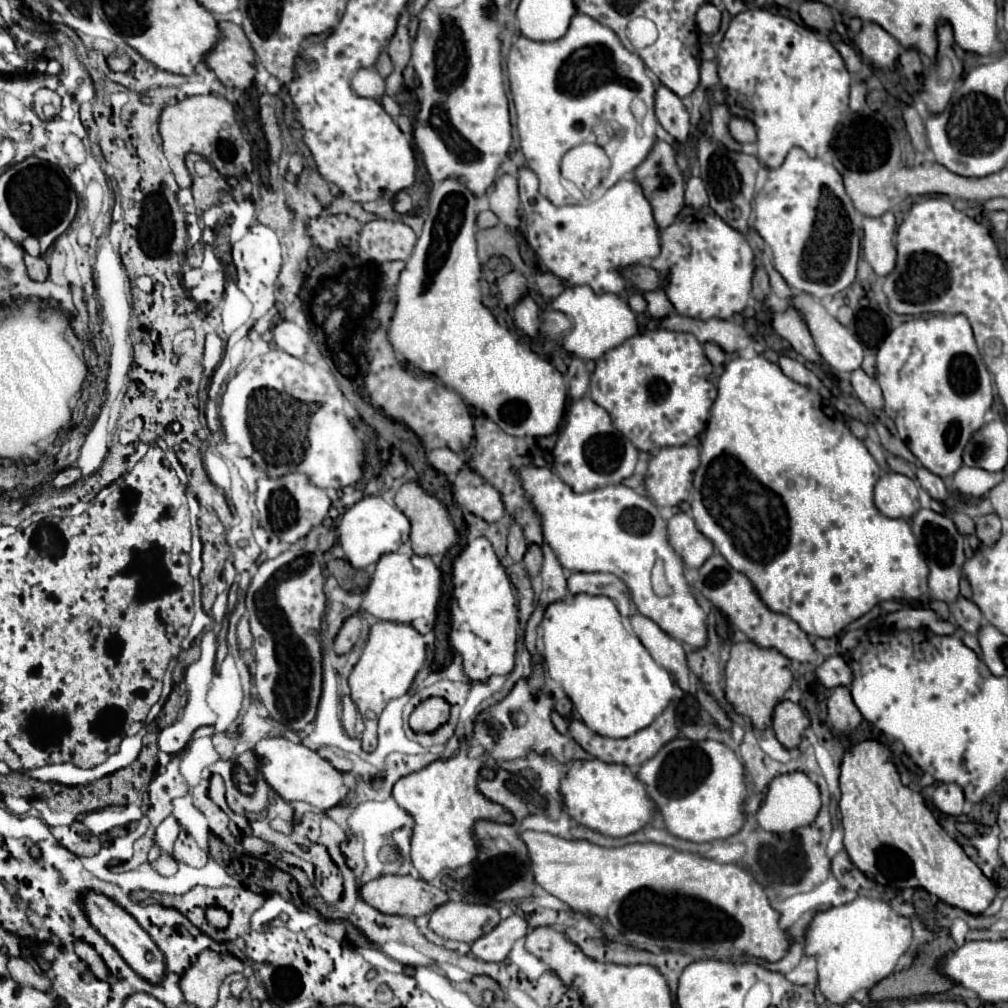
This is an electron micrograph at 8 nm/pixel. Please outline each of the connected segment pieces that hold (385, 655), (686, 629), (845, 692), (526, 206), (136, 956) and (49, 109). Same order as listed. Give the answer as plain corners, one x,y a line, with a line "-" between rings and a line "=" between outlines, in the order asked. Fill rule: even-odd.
378,620
376,624
370,626
370,636
368,636
366,648
348,678
350,698
354,700
356,708
360,710
364,726
366,726
364,734
362,734
364,752
374,752
374,748
376,748
376,728
378,728
380,712
384,710
384,706
390,700
400,698
410,690
414,676
424,666
424,660
426,660
424,640
412,626
382,622
382,620
=
522,466
518,468
518,480
522,482
522,488
526,490
526,496
530,498
530,504
534,512
540,518
542,524
542,534
552,548
554,556
562,564
562,568
570,572
610,572
624,580
630,592
630,600
636,604
638,612
650,620
654,620
666,634
670,634
676,640
682,640
694,648
700,648
706,644
706,614
698,606
696,598
692,596
692,588
684,580
684,564
682,558
672,550
666,538
666,522
658,514
656,504
646,498
636,494
628,486
604,486
592,492
576,494
566,486
558,474
554,474
550,468
538,468
538,466
-
662,560
664,562
664,574
666,582
672,588
670,596
656,596
650,584
652,568
654,562
=
836,688
828,700
828,722
838,734
852,734
862,722
858,708
852,702
848,688
=
522,168
518,172
518,182
520,182
520,204
526,214
526,232
524,232
526,240
530,248
536,252
540,266
554,272
570,286
590,284
590,288
596,294
604,294
604,292
620,294
626,288
626,280
620,276
618,270
630,264
650,262
660,254
658,226
654,222
650,204
642,194
642,188
634,180
620,180
618,184
608,188
602,194
602,198
590,200
586,204
576,204
576,206
554,206
548,198
542,198
542,194
536,188
536,174
528,168
=
90,892
86,894
84,898
84,908
86,908
86,914
88,914
88,920
92,922
92,926
120,952
120,956
130,964
130,968
142,976
144,980
152,982
152,984
158,984
162,982
164,978
164,970
166,970
166,964
164,964
164,954
160,952
160,948
154,944
154,940
148,936
148,932
138,926
138,922
122,908
118,906
116,902
112,902
110,898
102,896
102,894
96,894
96,892
-
146,952
152,952
156,956
156,960
146,960
=
42,88
34,96
34,112
42,120
50,120
60,112
60,96
48,88

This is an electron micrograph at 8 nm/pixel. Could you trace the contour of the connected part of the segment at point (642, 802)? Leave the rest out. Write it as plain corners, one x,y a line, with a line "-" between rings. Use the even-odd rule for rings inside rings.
596,758
570,762
564,778
560,780
560,794
572,820
612,838
638,832
642,826
650,824
650,818
656,812
656,806
648,798
646,788
628,770
628,766
606,764

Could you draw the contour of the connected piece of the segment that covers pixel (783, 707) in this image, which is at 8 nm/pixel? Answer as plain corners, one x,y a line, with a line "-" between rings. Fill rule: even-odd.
782,700
774,708
772,730
784,748
796,748
800,744
802,732
808,724
810,722
808,722
804,710
790,700

